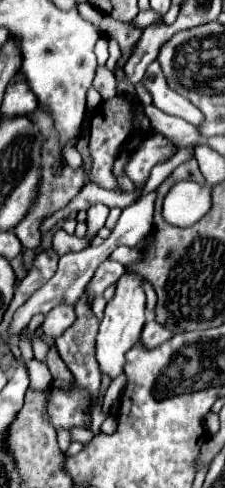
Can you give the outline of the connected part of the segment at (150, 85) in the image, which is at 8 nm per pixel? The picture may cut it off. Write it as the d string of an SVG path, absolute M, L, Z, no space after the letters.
M151 63L149 69L147 69L147 75L143 77L143 83L145 87L151 91L153 95L153 103L169 113L169 115L177 115L185 121L189 121L191 125L199 127L203 123L203 113L189 101L185 99L183 95L179 95L175 89L171 89L163 77L163 71L161 71L161 65L159 63Z

